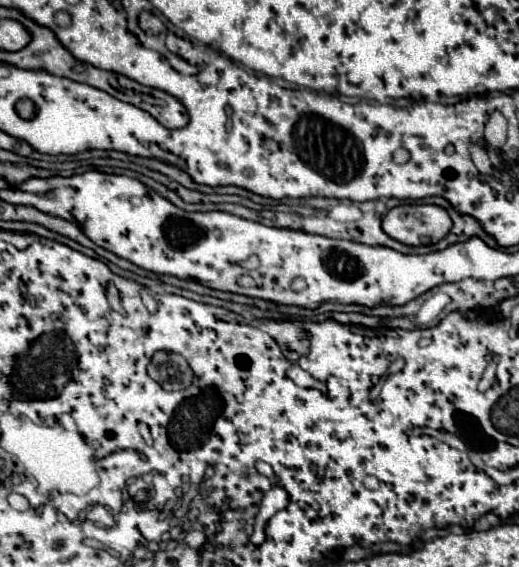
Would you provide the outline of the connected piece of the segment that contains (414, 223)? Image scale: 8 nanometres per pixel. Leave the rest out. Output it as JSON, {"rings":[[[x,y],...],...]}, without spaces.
{"rings":[[[398,205],[382,221],[382,229],[406,245],[428,245],[440,241],[452,219],[440,205]]]}

